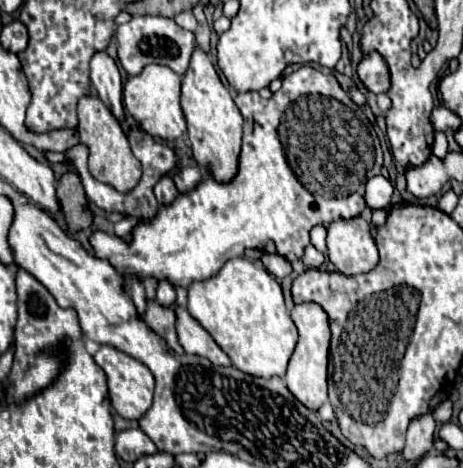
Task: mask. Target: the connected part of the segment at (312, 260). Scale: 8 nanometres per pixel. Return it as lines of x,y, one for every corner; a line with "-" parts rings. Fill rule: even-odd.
312,244
306,246
306,252
304,252
304,260
302,260
308,268
320,268
324,264
324,254
318,252

